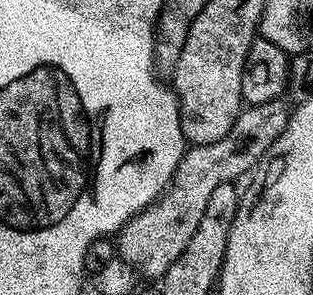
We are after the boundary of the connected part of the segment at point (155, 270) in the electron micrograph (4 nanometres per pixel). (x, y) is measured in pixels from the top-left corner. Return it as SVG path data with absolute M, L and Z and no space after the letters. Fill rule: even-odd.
M283 100L247 106L240 111L233 128L221 140L211 145L188 147L169 189L137 217L131 218L120 230L116 241L120 259L134 268L144 279L162 279L169 270L169 265L181 256L194 232L197 232L214 189L218 185L238 181L239 177L246 177L252 173L287 127L290 119L290 107Z

